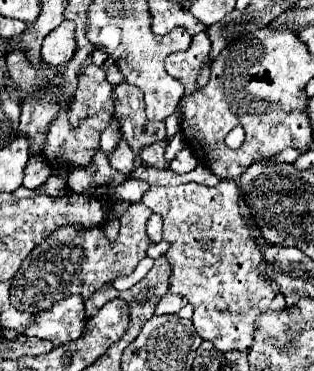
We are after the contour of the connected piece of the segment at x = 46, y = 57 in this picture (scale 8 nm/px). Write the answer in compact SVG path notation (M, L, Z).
M63 21L43 41L43 61L51 67L63 67L75 53L75 23Z

